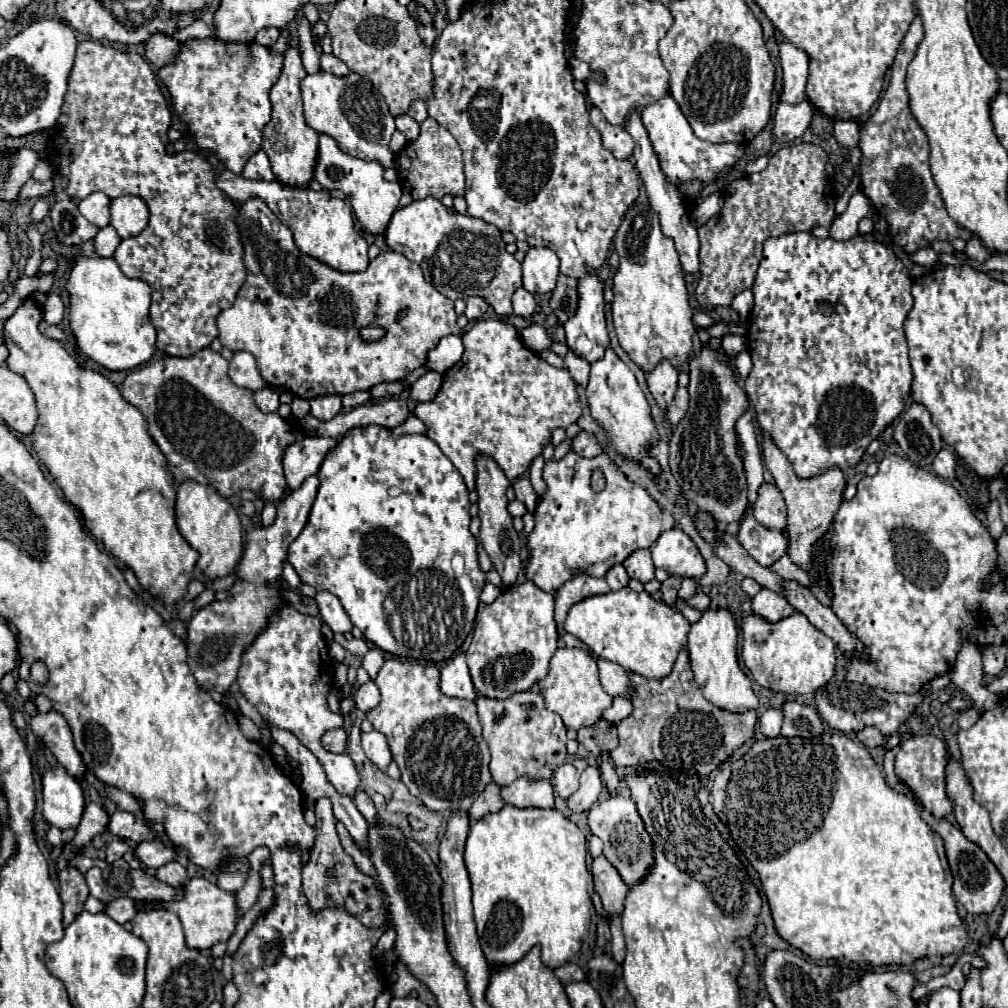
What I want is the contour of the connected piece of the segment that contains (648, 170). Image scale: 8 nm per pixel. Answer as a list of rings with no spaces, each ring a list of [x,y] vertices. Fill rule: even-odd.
[[[633,108],[629,112],[629,118],[625,118],[625,124],[623,126],[625,126],[625,130],[635,140],[635,150],[633,150],[635,168],[639,170],[641,180],[643,180],[643,184],[647,188],[647,196],[649,196],[651,206],[659,214],[663,232],[667,236],[671,236],[673,242],[675,242],[675,248],[677,248],[677,254],[679,254],[679,262],[681,262],[681,270],[683,270],[683,276],[685,276],[685,286],[689,288],[699,278],[699,238],[697,238],[697,230],[687,220],[687,212],[683,208],[683,200],[681,200],[681,194],[679,194],[677,186],[673,186],[669,182],[669,178],[665,178],[665,172],[661,170],[661,166],[657,162],[657,154],[655,154],[655,150],[653,150],[653,146],[649,142],[647,130],[645,130],[645,126],[641,122],[641,112],[637,108]]]

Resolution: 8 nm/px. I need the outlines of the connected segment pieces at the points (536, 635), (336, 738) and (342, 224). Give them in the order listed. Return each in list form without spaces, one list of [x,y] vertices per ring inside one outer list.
[[[525,580],[511,590],[503,590],[493,604],[479,612],[473,628],[473,640],[467,650],[467,664],[477,694],[507,698],[515,692],[529,690],[535,682],[545,678],[549,660],[559,648],[553,604],[555,598],[551,592],[541,590],[531,580]]]
[[[337,728],[337,730],[329,730],[323,734],[321,738],[321,746],[325,746],[325,750],[329,752],[345,752],[345,730],[343,728]]]
[[[223,170],[217,178],[217,186],[235,202],[243,204],[249,198],[261,198],[269,210],[293,232],[297,248],[313,256],[327,266],[339,270],[339,272],[363,272],[369,266],[367,248],[363,236],[355,232],[355,220],[351,206],[345,200],[333,198],[327,190],[311,190],[303,186],[287,186],[279,180],[273,182],[253,182],[239,174],[233,174],[231,170]]]

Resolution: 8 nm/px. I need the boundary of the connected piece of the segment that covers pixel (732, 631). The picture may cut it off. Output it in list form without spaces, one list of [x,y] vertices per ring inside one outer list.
[[[707,608],[699,622],[695,622],[689,630],[689,660],[691,670],[695,674],[695,682],[701,688],[703,696],[713,702],[715,706],[731,712],[745,712],[755,710],[759,706],[757,696],[753,694],[751,680],[745,676],[745,672],[739,668],[737,662],[737,622],[735,614],[729,608]]]

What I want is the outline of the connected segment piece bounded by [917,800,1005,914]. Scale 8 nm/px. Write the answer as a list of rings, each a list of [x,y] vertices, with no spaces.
[[[920,800],[917,801],[917,806],[923,820],[943,838],[947,860],[949,860],[951,874],[953,874],[953,894],[955,894],[955,898],[965,906],[965,910],[969,914],[991,914],[995,910],[995,906],[999,904],[999,898],[1005,890],[1005,880],[999,874],[999,870],[995,868],[995,864],[987,858],[987,854],[977,844],[969,842],[959,828],[955,828],[953,824],[947,824],[945,820],[935,820],[930,812],[922,808]]]

